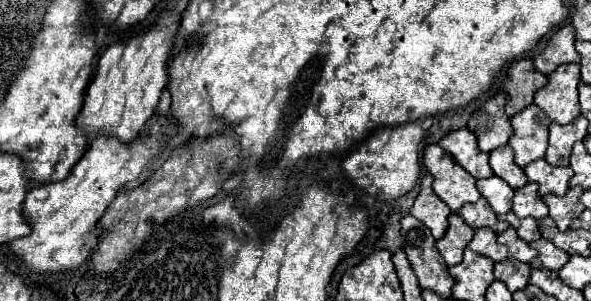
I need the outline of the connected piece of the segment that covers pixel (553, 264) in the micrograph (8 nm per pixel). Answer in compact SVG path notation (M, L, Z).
M540 238L530 244L532 248L538 250L538 256L530 262L532 268L548 268L548 270L560 270L568 262L568 254L560 248L556 248L550 240Z

